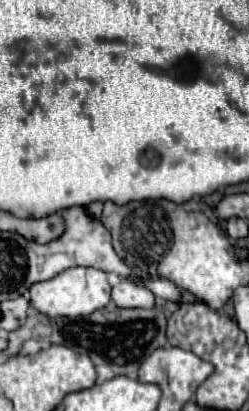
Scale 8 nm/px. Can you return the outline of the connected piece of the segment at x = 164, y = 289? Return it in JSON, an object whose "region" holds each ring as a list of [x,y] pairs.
{"region":[[[157,277],[157,279],[141,279],[141,285],[143,285],[145,289],[149,289],[151,293],[155,293],[157,297],[167,299],[167,301],[179,303],[181,297],[183,297],[181,289],[179,289],[173,281],[165,279],[165,277]]]}

